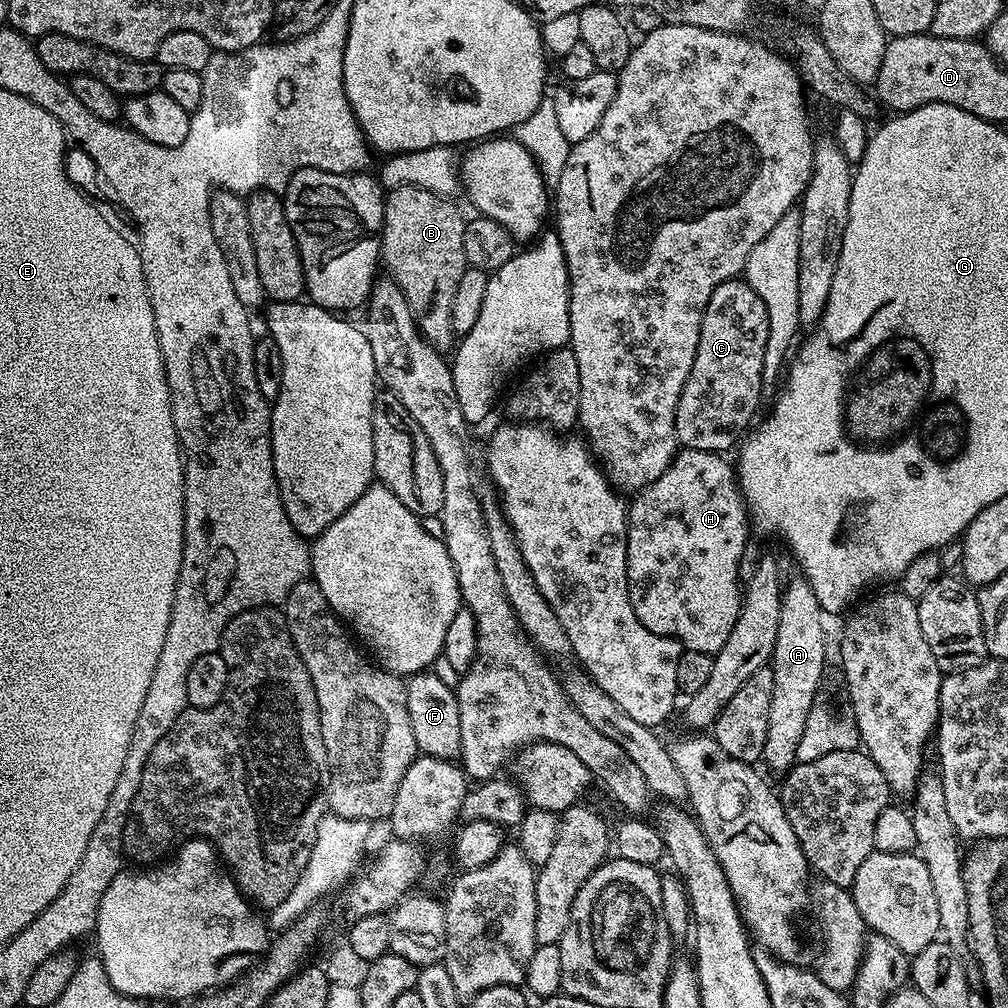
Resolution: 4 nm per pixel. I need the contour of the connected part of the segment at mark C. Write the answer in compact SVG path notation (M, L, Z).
M727 280L718 285L714 294L710 294L710 302L706 302L706 310L702 314L694 366L690 370L690 378L686 378L682 386L682 394L676 407L676 439L683 447L728 454L732 447L733 451L741 443L742 437L757 419L756 411L762 403L760 391L766 354L766 334L770 334L766 305L762 303L762 298L758 298L758 294L754 294L747 280Z

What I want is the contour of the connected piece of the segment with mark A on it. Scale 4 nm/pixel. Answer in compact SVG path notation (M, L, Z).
M803 578L792 580L789 584L787 581L780 600L778 638L774 638L770 661L774 694L770 702L766 746L762 757L763 763L768 763L779 774L787 773L797 763L796 751L806 727L806 718L818 701L816 691L824 676L824 619L826 613L808 581Z

